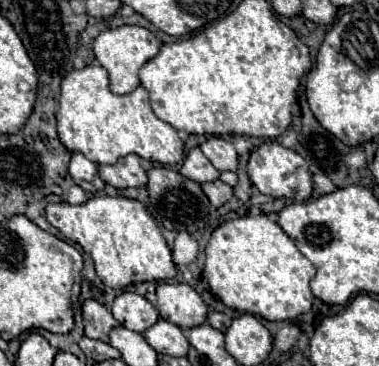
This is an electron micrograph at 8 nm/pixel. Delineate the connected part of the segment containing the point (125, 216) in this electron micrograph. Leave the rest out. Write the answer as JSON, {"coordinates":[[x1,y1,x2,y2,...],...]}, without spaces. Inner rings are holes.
{"coordinates":[[94,195,80,205,50,203,46,205,46,219,94,259,96,275,112,289,124,289,138,281,164,281,176,275,176,265,166,239,146,207,136,199]]}

